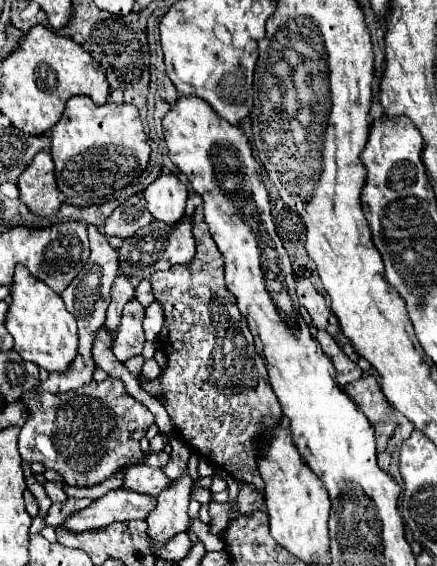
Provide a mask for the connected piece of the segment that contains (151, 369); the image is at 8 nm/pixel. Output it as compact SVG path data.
M147 359L143 363L143 369L141 369L141 379L149 381L149 379L155 379L159 375L159 365L155 359Z

